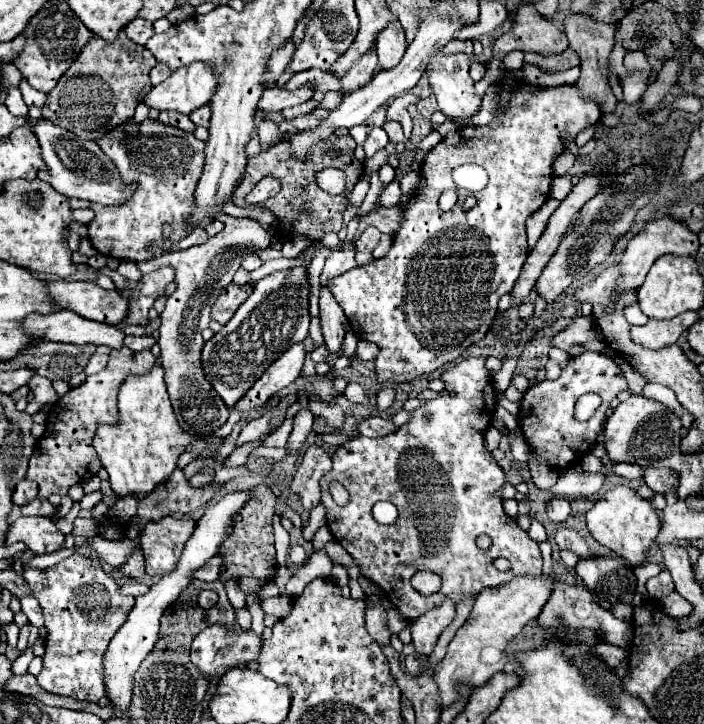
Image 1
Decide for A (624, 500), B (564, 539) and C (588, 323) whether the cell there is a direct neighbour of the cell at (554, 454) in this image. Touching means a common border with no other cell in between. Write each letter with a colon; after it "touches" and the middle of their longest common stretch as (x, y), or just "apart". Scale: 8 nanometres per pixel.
A: apart
B: apart
C: touches (593, 351)

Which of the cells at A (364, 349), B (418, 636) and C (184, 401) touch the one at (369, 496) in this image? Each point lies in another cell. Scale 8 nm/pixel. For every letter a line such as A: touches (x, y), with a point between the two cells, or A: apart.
A: apart
B: touches (434, 607)
C: apart

